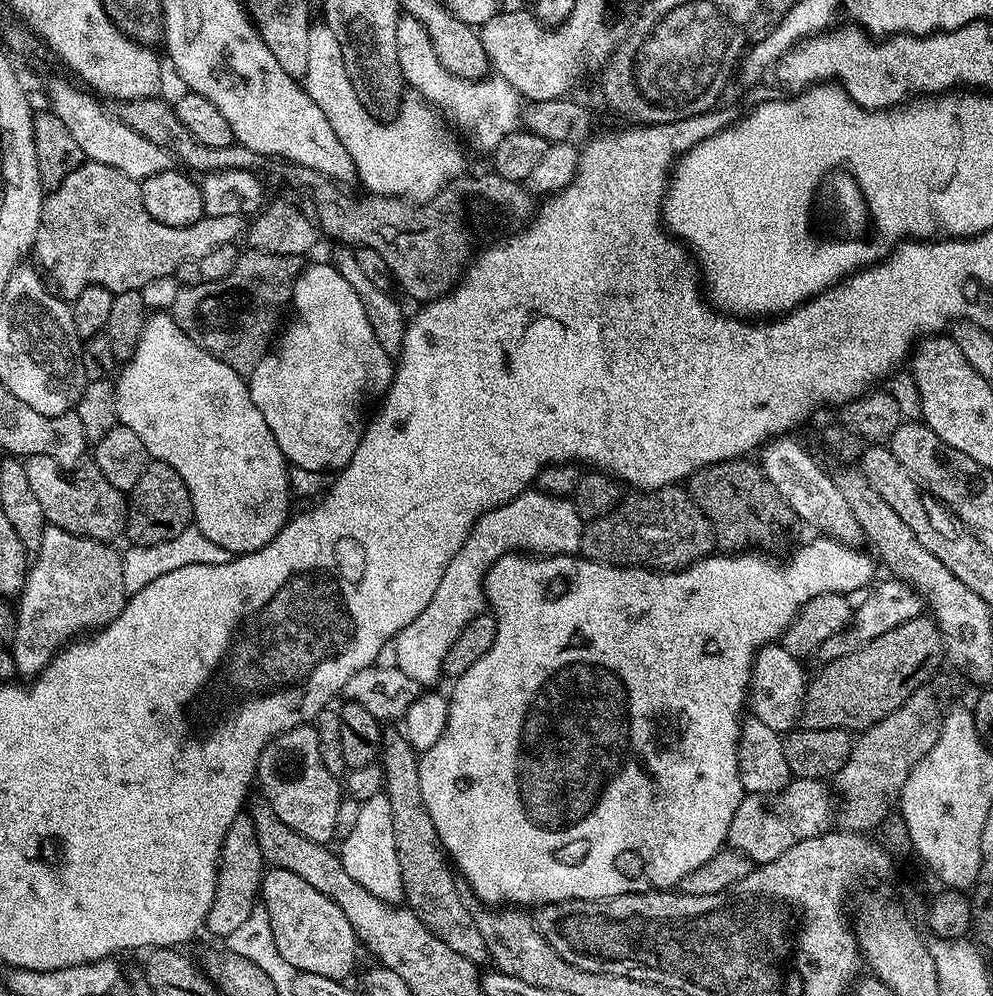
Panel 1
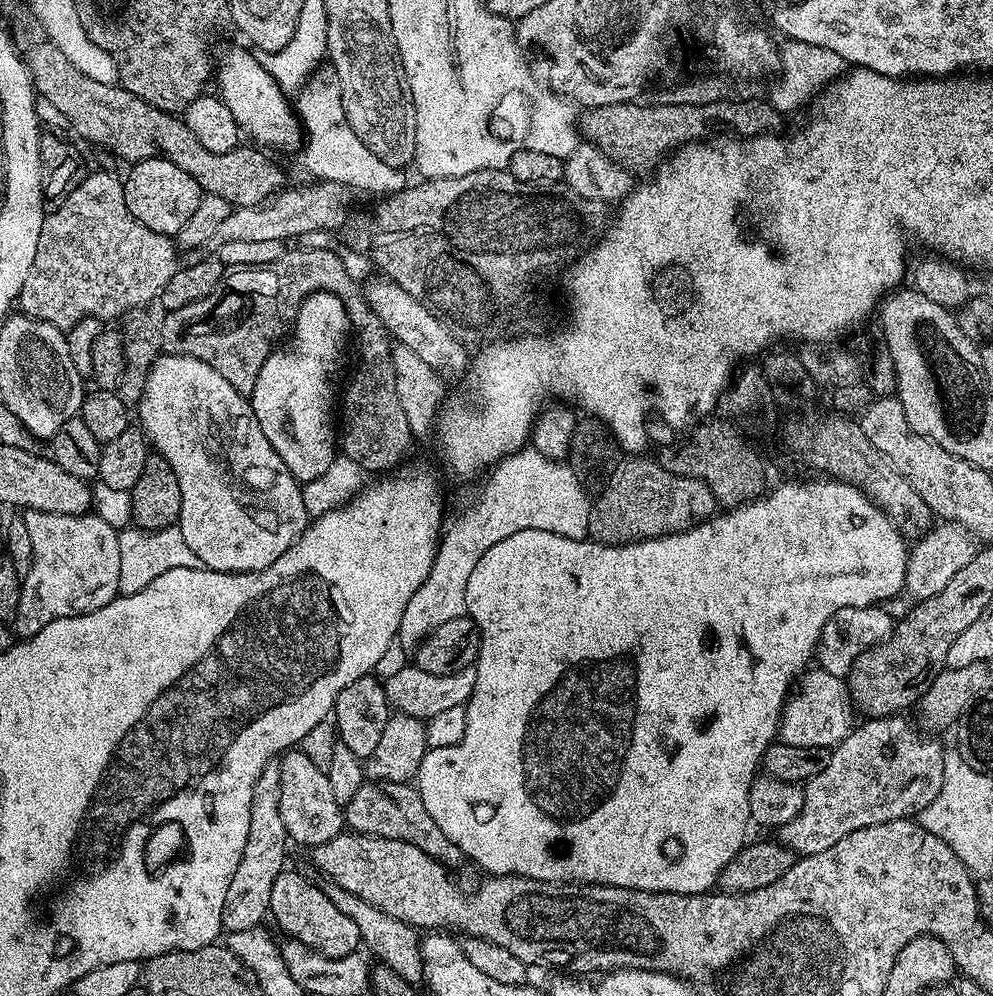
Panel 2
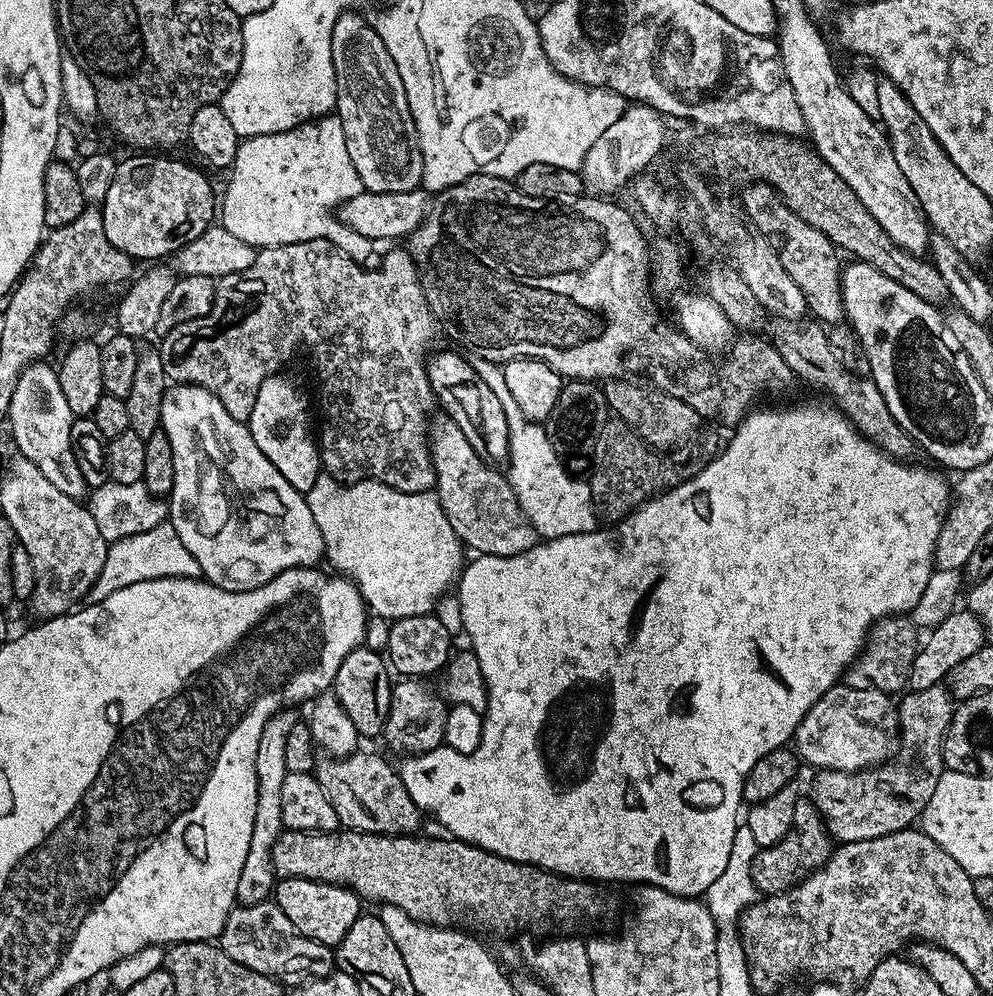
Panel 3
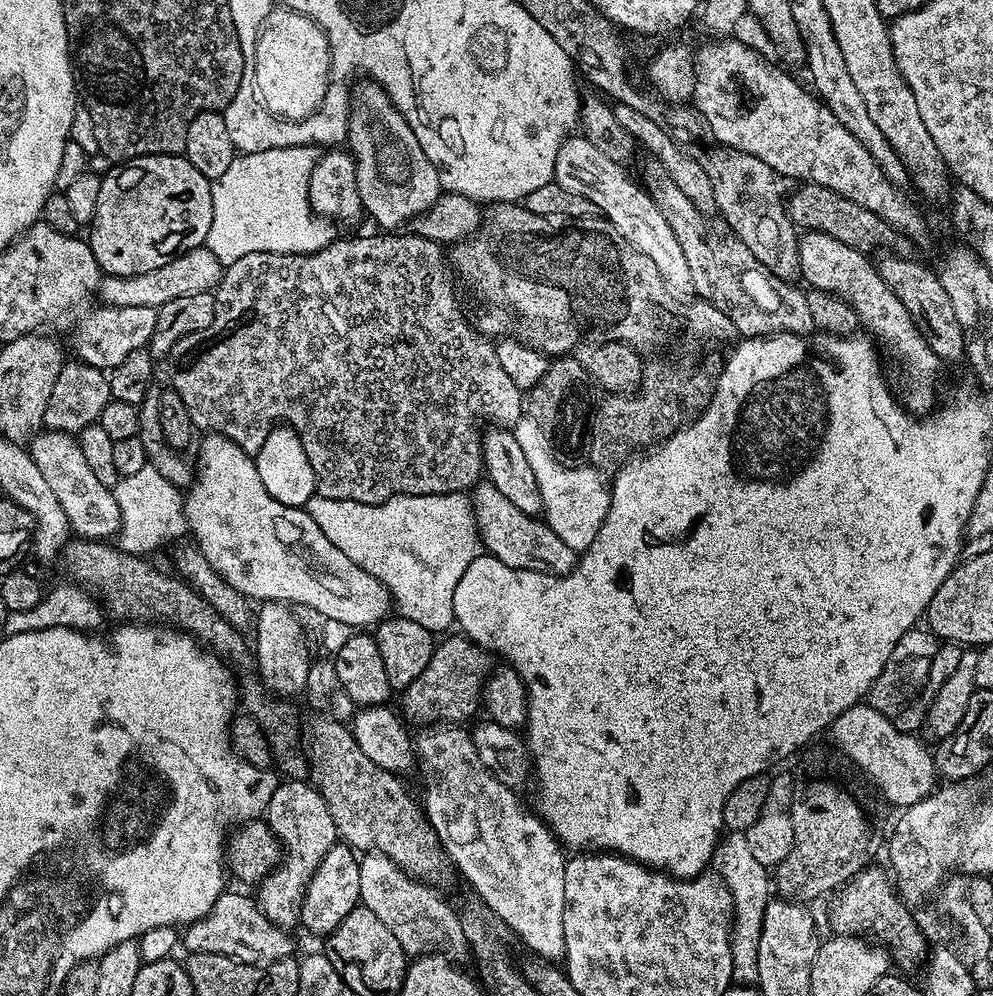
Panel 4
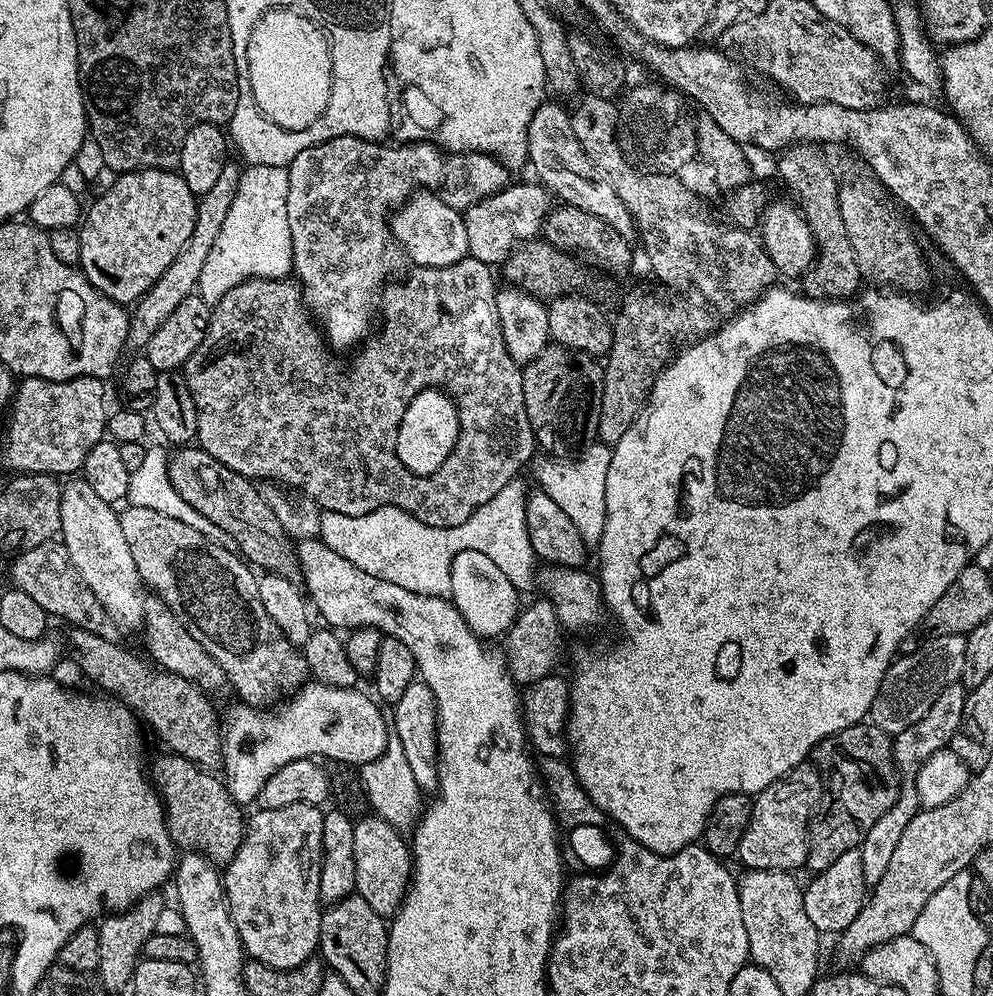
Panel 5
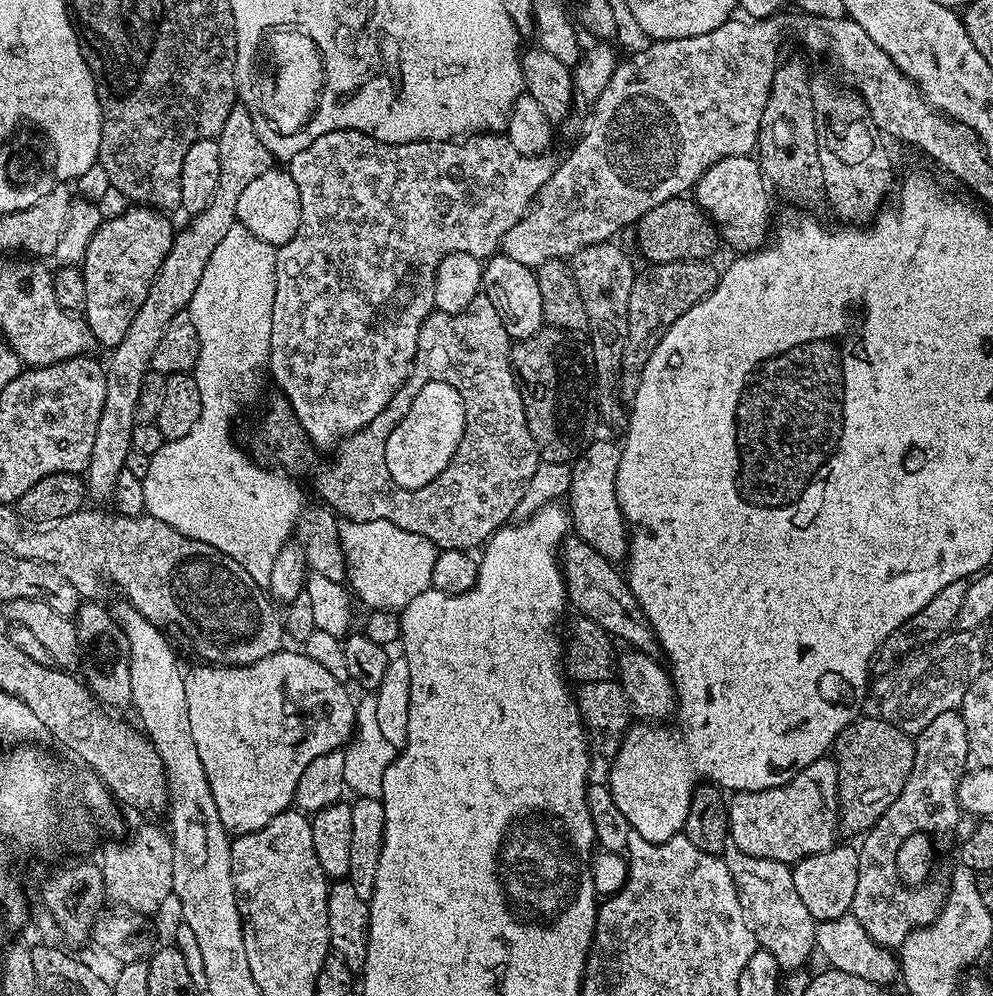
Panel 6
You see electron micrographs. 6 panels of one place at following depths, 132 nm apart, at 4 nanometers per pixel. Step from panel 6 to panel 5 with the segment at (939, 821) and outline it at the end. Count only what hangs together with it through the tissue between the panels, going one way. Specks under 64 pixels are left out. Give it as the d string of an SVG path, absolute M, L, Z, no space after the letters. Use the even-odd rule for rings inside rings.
M928 720L928 724L914 722L914 726L906 726L906 730L892 736L892 761L895 762L896 774L900 777L900 793L894 806L890 806L890 810L886 810L886 814L882 814L882 818L878 818L874 826L870 826L870 834L866 834L866 838L860 843L865 885L875 886L882 878L882 874L886 874L886 866L890 866L890 854L902 830L916 816L916 813L921 811L920 799L916 793L916 775L926 762L926 758L930 758L930 754L949 747L944 742L944 732L948 732L948 728L936 728L936 724Z

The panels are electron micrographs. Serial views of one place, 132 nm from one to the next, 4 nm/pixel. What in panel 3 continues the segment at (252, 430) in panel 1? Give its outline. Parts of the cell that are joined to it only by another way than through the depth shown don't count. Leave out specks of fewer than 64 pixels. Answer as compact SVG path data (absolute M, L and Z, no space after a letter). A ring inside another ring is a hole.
M173 383L161 400L159 427L166 434L166 438L170 438L170 450L174 454L174 486L166 504L166 516L174 526L174 530L178 530L178 538L182 538L182 546L186 546L186 550L190 550L190 554L194 554L194 562L198 562L200 567L200 576L209 584L231 592L249 592L258 586L266 586L266 582L278 578L278 574L282 574L286 570L311 568L319 565L321 563L319 560L325 559L322 530L318 530L318 522L314 522L314 514L310 514L310 506L305 493L294 490L294 486L290 486L290 482L286 482L286 478L282 478L278 466L274 466L274 462L270 462L270 458L266 458L266 454L262 454L262 450L258 450L258 442L254 442L247 423L232 417L226 411L226 406L222 406L222 402L218 402L218 398L214 394L210 394L210 390L197 384Z

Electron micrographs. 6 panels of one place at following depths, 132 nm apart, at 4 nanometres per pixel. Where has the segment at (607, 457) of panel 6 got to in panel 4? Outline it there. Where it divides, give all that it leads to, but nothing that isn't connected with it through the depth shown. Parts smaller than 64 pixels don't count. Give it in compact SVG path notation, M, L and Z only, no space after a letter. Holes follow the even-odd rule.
M531 414L521 415L520 420L514 426L518 447L530 462L530 470L534 470L534 478L538 481L538 494L542 494L542 516L577 554L582 554L598 538L598 530L602 530L602 522L608 513L610 506L610 488L605 477L597 469L591 466L576 468L580 466L569 466L565 461L553 452L542 426Z

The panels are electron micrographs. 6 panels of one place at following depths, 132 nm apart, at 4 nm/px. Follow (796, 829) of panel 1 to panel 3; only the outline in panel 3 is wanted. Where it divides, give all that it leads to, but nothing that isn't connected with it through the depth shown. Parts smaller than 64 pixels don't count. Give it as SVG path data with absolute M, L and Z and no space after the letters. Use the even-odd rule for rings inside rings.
M943 683L905 691L899 697L898 711L900 747L891 760L863 772L820 770L815 773L812 800L828 827L827 835L837 845L866 842L866 838L882 838L913 827L938 787L938 778L946 771L944 739L954 711L951 691Z

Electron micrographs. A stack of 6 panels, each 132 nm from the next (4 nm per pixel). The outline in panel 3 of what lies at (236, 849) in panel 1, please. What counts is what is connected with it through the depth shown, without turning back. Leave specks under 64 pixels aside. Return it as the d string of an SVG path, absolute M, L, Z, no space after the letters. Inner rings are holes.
M280 709L264 723L262 737L259 738L258 751L255 755L256 803L254 829L250 838L250 849L245 865L238 878L236 899L242 906L265 903L273 893L276 875L272 864L273 843L284 831L282 822L282 785L289 772L286 764L286 742L292 726L300 720L297 709Z

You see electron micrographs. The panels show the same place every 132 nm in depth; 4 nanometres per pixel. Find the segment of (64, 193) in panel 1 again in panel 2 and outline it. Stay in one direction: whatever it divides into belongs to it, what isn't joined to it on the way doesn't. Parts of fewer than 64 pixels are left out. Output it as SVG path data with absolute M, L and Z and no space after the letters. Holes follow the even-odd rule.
M89 171L84 179L81 180L80 185L74 190L70 190L70 194L65 200L61 204L55 205L45 215L42 222L42 230L38 234L38 250L34 250L34 263L30 265L30 274L26 274L26 282L20 291L18 301L19 311L23 315L33 316L36 320L45 320L65 330L73 328L78 322L82 322L82 318L86 318L87 316L98 318L101 322L119 321L132 308L144 308L150 305L148 303L151 300L153 303L159 297L161 290L166 286L166 282L170 282L170 278L177 270L178 261L176 261L176 252L178 253L178 248L174 243L173 237L158 234L146 226L142 226L142 222L138 222L132 217L130 210L126 206L124 185L119 175L116 177L111 176L108 172ZM333 180L308 182L305 188L285 187L271 200L254 206L233 207L230 218L218 226L216 240L226 242L292 242L295 236L308 236L311 232L332 232L349 219L348 203L354 197L353 189Z

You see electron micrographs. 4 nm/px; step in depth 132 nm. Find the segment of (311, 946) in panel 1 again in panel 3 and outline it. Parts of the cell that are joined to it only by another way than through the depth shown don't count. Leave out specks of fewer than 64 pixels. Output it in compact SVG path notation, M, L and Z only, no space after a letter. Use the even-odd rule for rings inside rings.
M293 876L281 879L274 888L274 902L294 922L294 926L306 938L314 942L322 942L326 947L335 949L337 944L346 938L346 930L354 926L354 922L362 914L362 901L351 888L344 888L341 884L327 884L321 880L307 880L306 878L294 878Z

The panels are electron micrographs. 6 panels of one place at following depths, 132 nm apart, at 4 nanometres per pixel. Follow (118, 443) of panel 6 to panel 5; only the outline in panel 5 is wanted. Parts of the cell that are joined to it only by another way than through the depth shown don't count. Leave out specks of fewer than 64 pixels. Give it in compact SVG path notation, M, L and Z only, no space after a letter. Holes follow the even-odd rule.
M228 163L222 170L218 183L211 190L206 190L204 196L199 197L194 234L190 234L190 242L186 242L182 254L178 254L178 258L174 258L174 262L166 266L162 278L158 278L158 282L154 282L154 286L150 286L148 293L141 300L137 300L131 309L128 321L128 344L131 347L138 348L136 350L147 349L150 338L154 338L154 332L158 330L158 326L162 326L162 322L170 318L178 302L182 302L182 298L193 295L197 291L202 266L206 266L206 257L210 254L210 250L214 250L214 242L222 231L222 222L226 222L226 214L230 214L230 202L234 202L240 174L241 169L235 168L235 163Z

